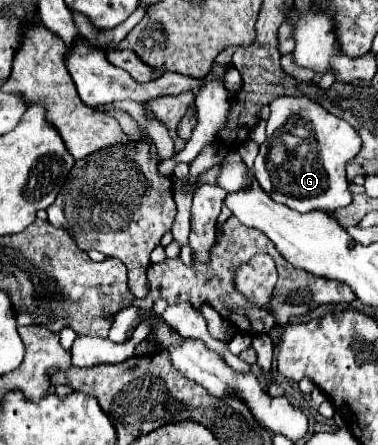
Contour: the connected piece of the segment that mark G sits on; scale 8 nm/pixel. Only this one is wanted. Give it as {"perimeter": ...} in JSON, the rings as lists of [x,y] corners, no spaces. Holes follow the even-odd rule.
{"perimeter":[[[279,97],[271,105],[271,117],[267,121],[267,139],[261,143],[259,155],[253,165],[253,175],[259,183],[259,187],[275,199],[275,203],[287,205],[299,213],[309,213],[313,209],[341,209],[351,203],[351,191],[349,191],[349,181],[345,177],[345,165],[351,161],[359,149],[361,149],[361,139],[357,131],[343,119],[337,119],[323,111],[319,103],[307,99],[307,97]],[[283,133],[297,135],[299,139],[281,139]]]}

